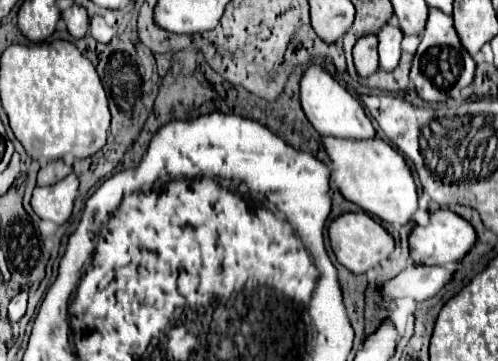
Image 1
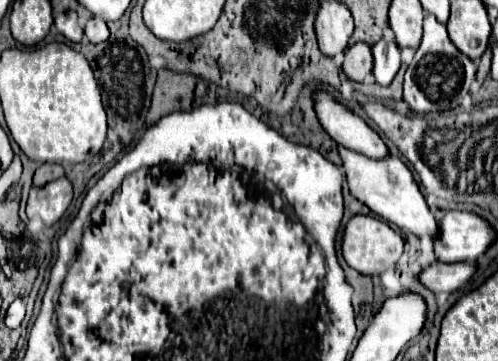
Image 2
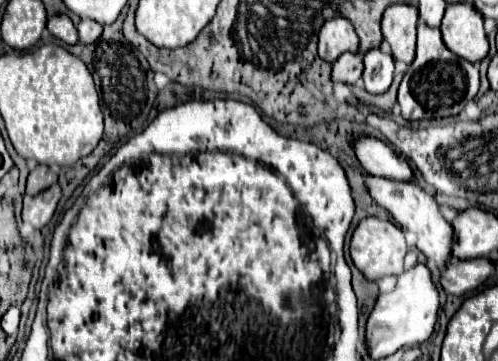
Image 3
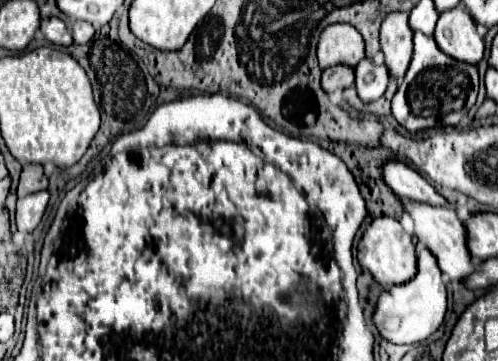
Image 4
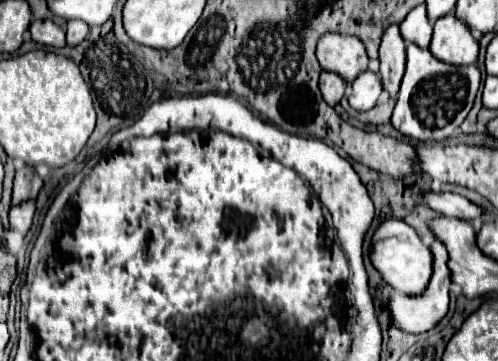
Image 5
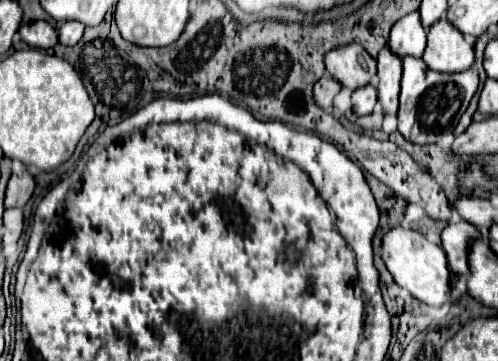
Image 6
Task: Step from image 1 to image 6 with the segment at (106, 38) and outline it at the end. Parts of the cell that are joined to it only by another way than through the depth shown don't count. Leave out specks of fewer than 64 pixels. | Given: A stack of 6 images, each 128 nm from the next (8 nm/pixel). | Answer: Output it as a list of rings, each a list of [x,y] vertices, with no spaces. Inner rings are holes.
[[[64,22],[58,28],[58,42],[64,46],[76,46],[84,34],[84,24],[82,22]]]

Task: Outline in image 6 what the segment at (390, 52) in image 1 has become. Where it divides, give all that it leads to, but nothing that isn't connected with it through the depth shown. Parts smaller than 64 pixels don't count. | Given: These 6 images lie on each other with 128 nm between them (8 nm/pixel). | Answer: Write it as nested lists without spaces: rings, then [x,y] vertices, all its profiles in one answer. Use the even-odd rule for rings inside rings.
[[[368,84],[364,88],[358,88],[354,90],[352,94],[352,110],[356,116],[366,116],[366,114],[372,114],[374,110],[374,104],[376,104],[376,90]]]

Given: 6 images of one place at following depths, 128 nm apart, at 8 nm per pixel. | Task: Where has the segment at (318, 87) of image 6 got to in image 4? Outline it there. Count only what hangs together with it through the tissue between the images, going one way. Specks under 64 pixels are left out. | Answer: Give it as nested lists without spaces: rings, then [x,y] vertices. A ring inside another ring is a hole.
[[[332,66],[332,68],[322,72],[320,84],[322,84],[326,94],[332,94],[338,88],[346,90],[354,84],[354,70],[348,68],[348,66]]]

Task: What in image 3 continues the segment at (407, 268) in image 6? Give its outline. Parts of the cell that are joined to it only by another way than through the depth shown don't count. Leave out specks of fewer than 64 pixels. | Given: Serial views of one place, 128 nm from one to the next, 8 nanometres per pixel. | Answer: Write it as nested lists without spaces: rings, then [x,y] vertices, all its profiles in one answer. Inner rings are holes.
[[[364,218],[354,230],[352,240],[350,240],[352,262],[368,280],[380,280],[384,276],[398,276],[400,272],[404,272],[406,252],[408,252],[408,246],[404,240],[404,232],[390,220]]]

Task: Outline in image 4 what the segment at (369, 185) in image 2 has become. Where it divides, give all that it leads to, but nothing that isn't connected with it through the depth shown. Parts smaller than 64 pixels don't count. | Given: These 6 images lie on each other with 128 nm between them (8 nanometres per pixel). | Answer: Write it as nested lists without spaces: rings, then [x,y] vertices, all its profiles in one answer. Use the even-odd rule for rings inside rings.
[[[402,200],[402,204],[404,204],[406,212],[414,220],[414,234],[438,258],[438,266],[440,266],[444,278],[448,276],[452,282],[464,282],[476,270],[476,264],[472,262],[472,256],[468,254],[468,248],[466,248],[466,226],[456,216],[456,210],[452,206],[450,208],[448,206],[434,208],[434,206],[428,206],[428,204],[410,204],[408,206],[404,200]],[[452,228],[456,228],[456,232],[452,232]]]

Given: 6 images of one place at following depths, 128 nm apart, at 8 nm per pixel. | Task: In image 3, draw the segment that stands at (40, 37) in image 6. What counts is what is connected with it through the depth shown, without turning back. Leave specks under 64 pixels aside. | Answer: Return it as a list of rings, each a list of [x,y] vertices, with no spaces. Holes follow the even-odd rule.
[[[58,14],[58,16],[52,16],[48,18],[48,24],[46,28],[50,30],[50,34],[66,44],[76,44],[78,42],[78,32],[72,24],[72,20],[66,16],[66,14]]]

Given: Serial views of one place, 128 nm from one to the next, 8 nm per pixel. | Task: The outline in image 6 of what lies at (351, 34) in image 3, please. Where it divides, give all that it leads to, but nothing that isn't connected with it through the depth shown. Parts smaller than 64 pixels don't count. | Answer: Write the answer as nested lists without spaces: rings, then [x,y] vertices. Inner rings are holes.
[[[358,44],[330,50],[324,58],[330,76],[348,90],[358,90],[376,74],[376,60]]]

